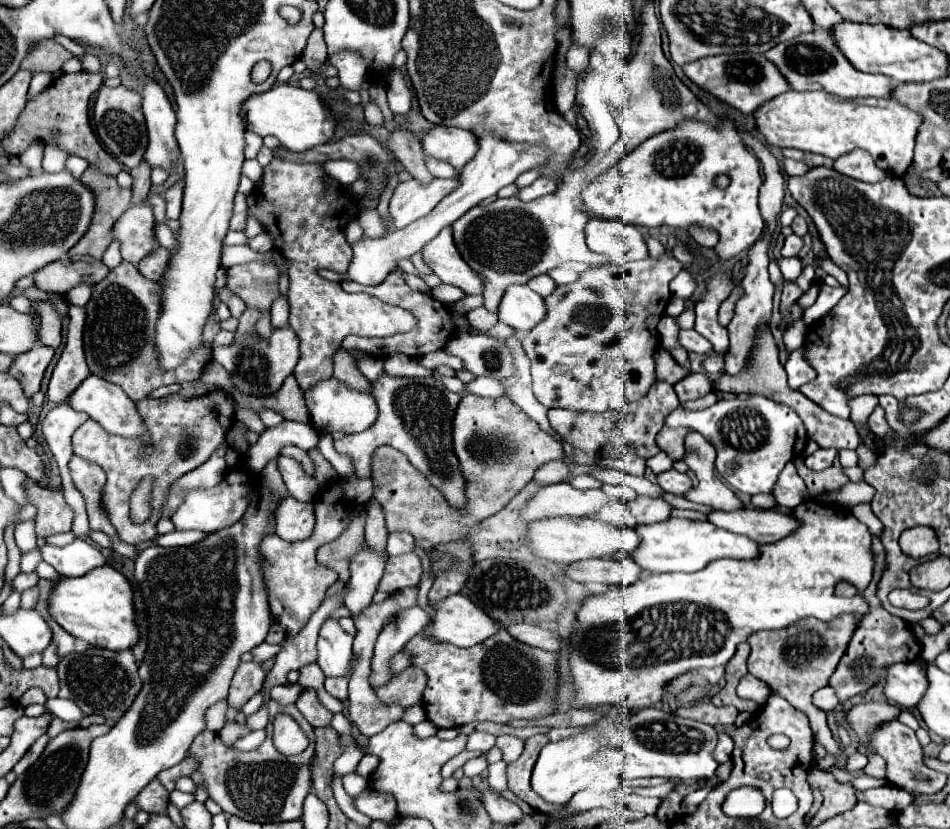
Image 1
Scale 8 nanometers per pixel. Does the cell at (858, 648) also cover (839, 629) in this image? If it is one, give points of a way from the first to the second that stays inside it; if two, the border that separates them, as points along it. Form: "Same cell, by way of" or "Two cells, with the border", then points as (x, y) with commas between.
Two cells, with the border (828, 685), (843, 654), (847, 651), (847, 646), (857, 626), (860, 624), (860, 617)

